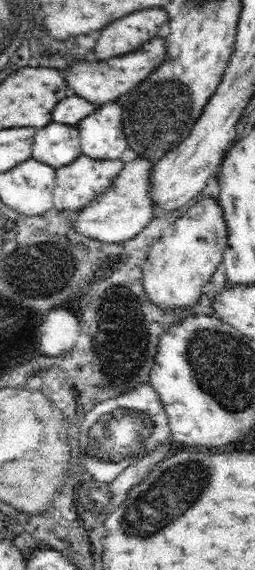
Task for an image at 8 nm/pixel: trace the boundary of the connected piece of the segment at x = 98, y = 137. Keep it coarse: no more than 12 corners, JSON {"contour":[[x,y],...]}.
{"contour":[[101,105],[77,126],[82,154],[121,159],[122,109]]}

